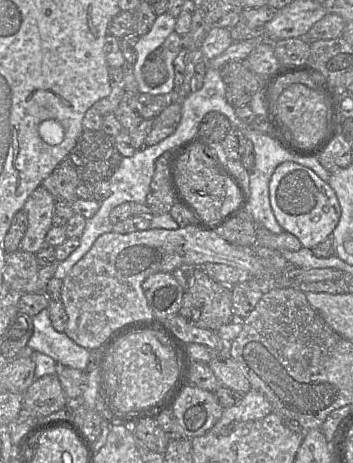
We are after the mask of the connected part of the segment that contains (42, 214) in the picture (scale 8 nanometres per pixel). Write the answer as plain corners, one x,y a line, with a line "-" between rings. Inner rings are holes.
43,185
38,186
26,199
23,210
27,214
28,227
20,242
20,250
36,254
45,246
45,237
51,226
53,226
53,212
55,199

